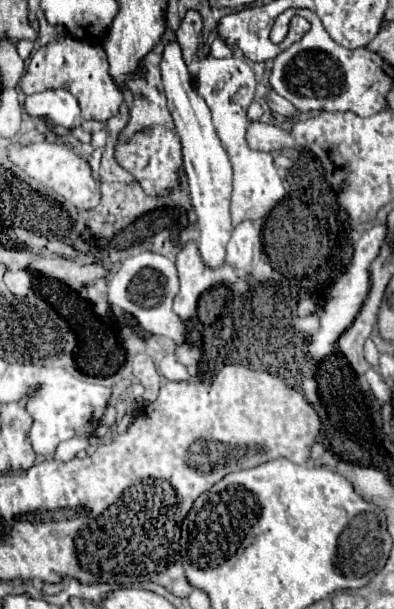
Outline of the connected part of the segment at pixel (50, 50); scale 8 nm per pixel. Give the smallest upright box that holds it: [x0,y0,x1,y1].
[20,36,124,120]

